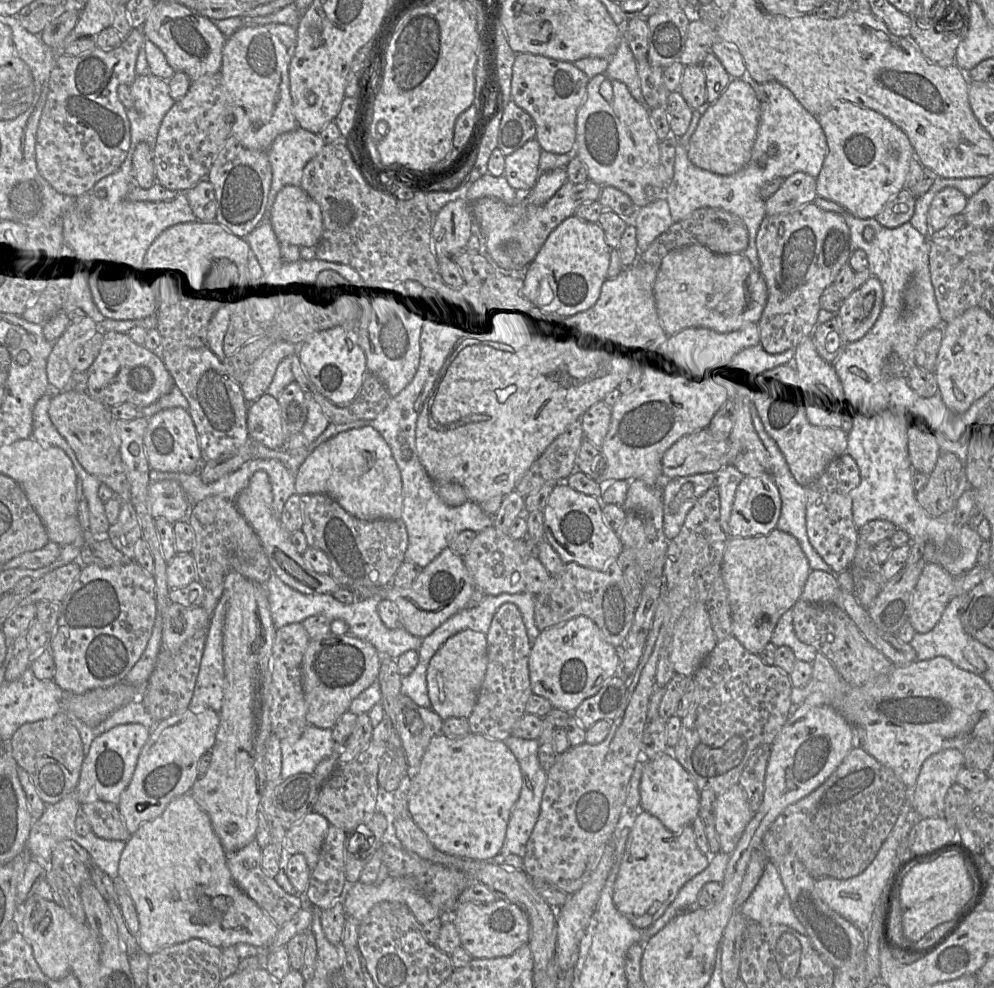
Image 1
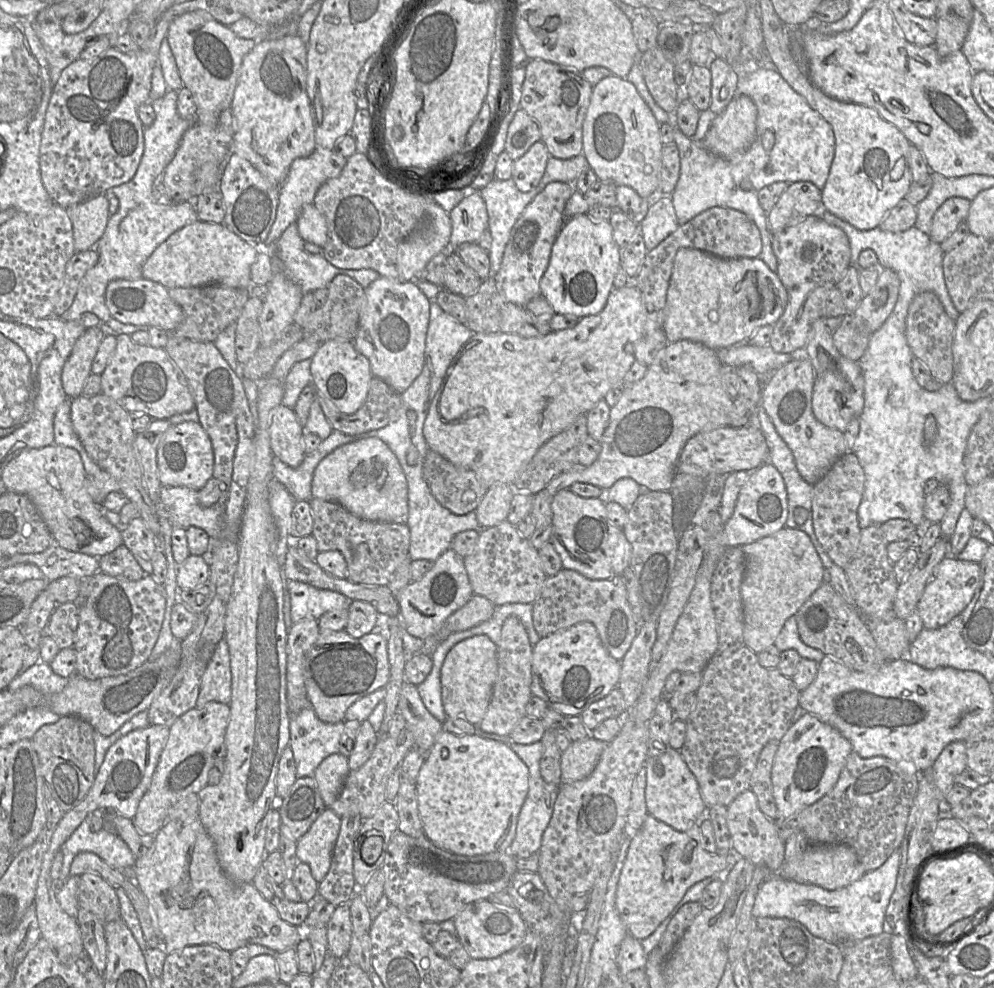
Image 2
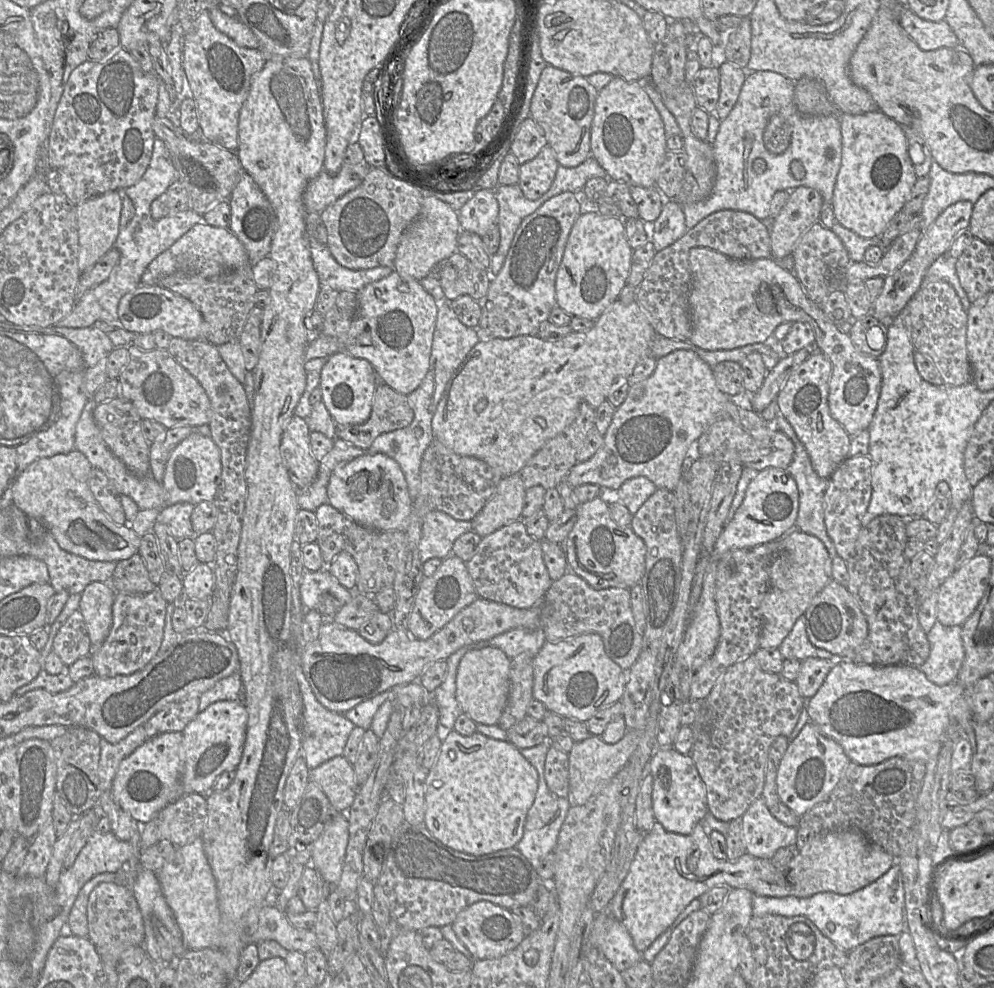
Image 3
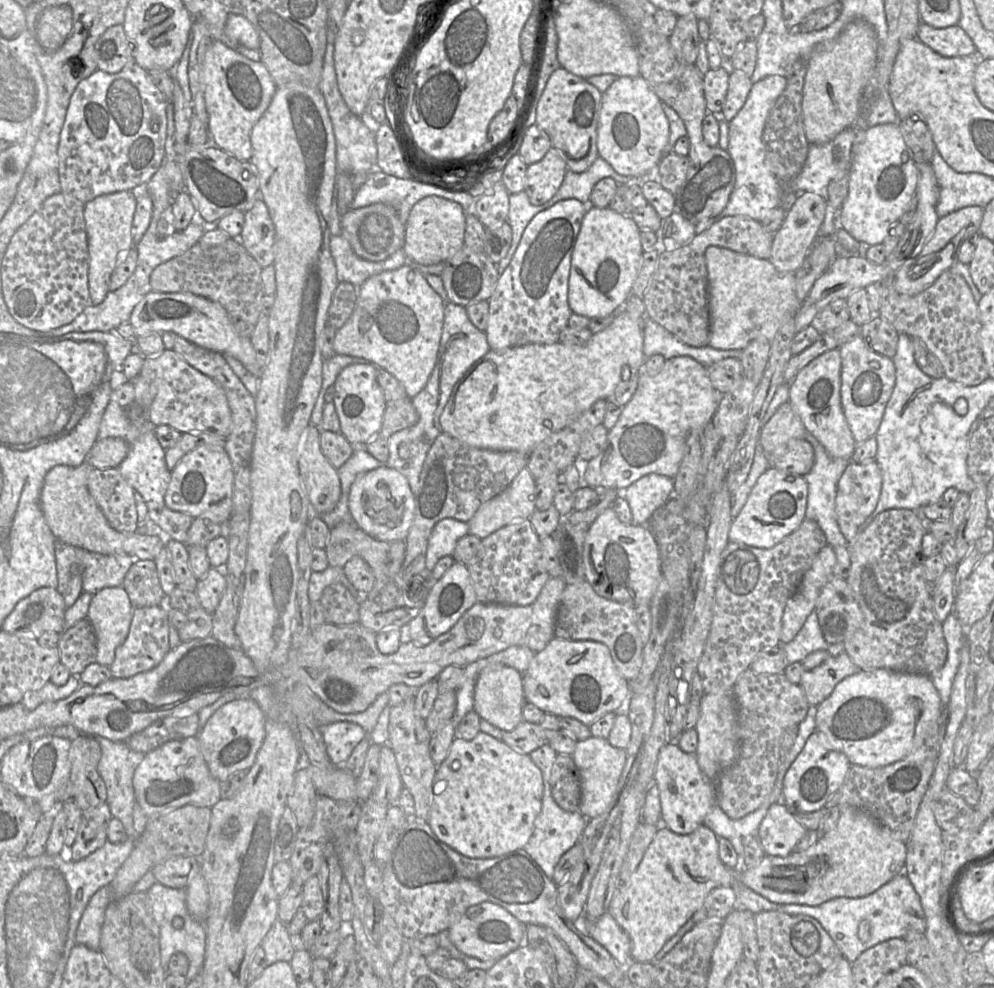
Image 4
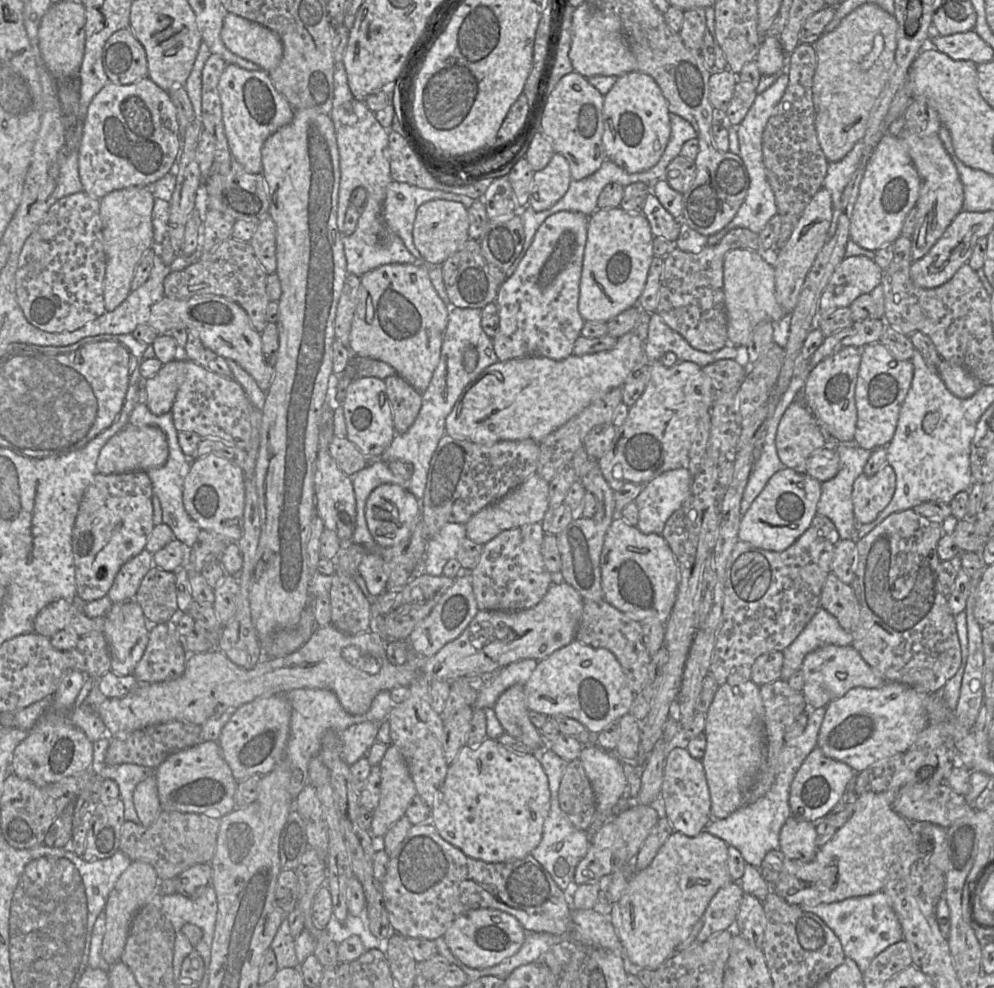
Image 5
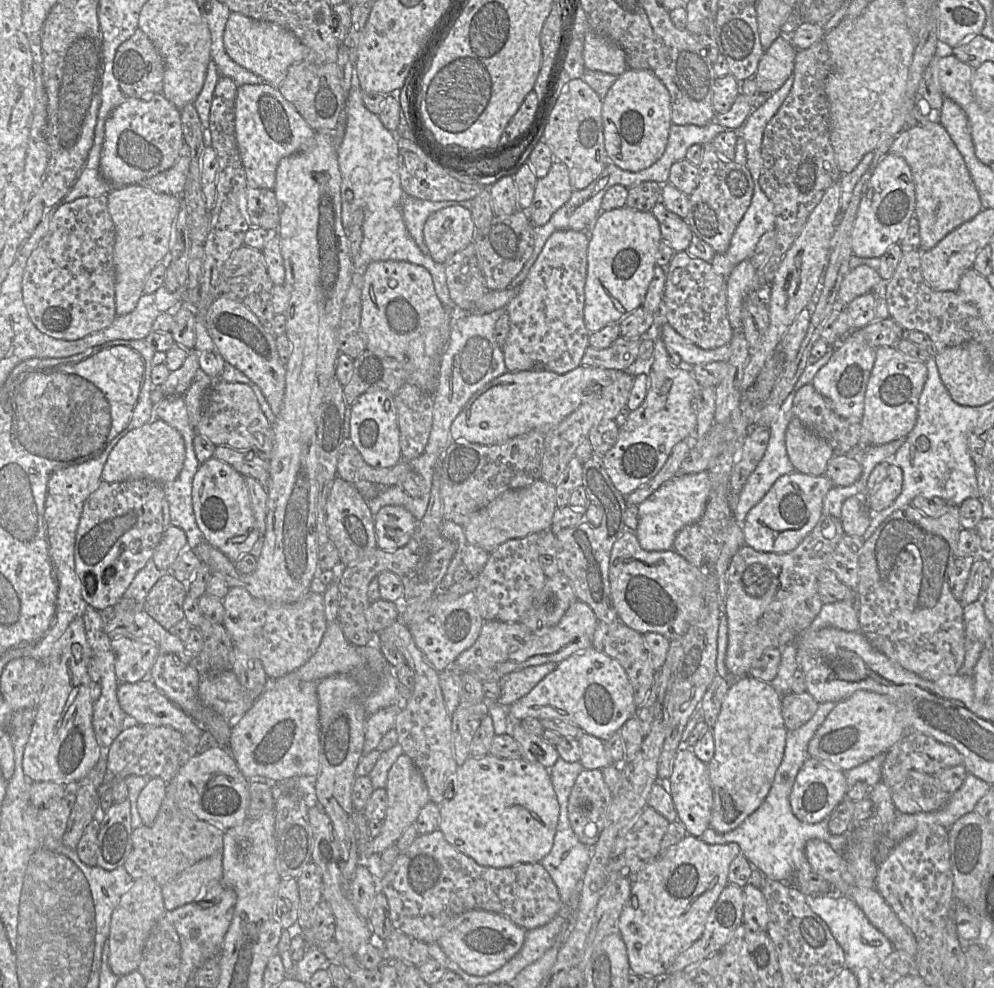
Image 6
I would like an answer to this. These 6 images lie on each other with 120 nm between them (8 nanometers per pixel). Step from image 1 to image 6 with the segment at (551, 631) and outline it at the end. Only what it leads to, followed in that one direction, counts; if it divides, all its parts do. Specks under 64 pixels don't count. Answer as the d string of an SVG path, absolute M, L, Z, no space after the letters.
M590 647L559 662L528 694L507 707L511 722L527 718L562 719L603 742L634 717L637 706L626 671L621 664Z

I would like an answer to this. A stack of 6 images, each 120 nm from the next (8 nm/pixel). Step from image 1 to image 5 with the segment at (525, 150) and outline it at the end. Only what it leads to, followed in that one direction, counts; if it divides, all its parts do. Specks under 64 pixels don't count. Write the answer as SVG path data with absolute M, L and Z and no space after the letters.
M554 153L547 166L533 174L528 206L537 212L550 209L565 195L571 181L566 158Z

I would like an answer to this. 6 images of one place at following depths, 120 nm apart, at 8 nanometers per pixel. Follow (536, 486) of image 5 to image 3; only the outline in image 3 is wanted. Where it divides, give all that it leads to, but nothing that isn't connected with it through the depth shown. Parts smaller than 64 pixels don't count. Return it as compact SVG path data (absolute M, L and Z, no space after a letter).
M519 473L503 477L490 500L471 521L472 530L485 537L513 521L523 520L526 490Z

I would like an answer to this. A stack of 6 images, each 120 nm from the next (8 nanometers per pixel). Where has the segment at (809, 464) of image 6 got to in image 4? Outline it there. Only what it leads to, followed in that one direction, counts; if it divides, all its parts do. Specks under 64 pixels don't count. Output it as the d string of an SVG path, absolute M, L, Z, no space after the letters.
M786 402L762 425L759 444L766 453L772 453L791 439L804 439L806 433L809 432L801 418L791 404Z

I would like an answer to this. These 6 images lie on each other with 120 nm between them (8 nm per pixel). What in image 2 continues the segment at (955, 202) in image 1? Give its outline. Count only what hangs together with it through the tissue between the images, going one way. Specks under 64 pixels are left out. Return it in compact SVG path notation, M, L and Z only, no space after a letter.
M961 197L947 199L934 213L929 237L941 244L967 218L971 202Z

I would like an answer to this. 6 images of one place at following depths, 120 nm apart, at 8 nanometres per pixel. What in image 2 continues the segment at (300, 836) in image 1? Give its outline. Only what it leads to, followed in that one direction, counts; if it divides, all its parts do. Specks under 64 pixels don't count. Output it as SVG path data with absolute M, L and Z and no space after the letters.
M327 808L297 841L297 857L310 867L311 874L318 883L329 871L340 826L341 817Z

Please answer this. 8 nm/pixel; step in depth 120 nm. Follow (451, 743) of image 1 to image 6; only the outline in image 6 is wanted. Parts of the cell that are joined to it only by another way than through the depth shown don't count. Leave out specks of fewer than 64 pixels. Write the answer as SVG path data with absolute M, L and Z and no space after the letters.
M470 756L452 779L452 796L439 804L439 828L457 851L481 866L493 868L540 863L551 851L559 803L549 770L523 758Z

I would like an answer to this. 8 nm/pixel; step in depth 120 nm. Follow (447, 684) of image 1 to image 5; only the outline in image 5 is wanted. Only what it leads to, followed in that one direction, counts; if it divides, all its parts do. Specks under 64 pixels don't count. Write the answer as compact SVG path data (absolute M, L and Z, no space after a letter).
M515 684L506 689L492 709L506 734L530 748L544 750L544 740L528 718L523 685Z

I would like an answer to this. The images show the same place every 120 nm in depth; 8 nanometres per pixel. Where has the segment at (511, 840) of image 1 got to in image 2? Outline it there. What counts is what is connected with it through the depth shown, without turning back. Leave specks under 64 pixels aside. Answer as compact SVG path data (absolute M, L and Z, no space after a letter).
M513 741L507 742L518 757L525 763L529 770L529 789L527 797L520 810L516 835L508 848L508 853L515 858L528 858L537 854L541 847L542 836L552 817L554 804L558 796L559 787L544 781L540 773L540 759L543 754L543 744L538 741L532 744L517 744Z

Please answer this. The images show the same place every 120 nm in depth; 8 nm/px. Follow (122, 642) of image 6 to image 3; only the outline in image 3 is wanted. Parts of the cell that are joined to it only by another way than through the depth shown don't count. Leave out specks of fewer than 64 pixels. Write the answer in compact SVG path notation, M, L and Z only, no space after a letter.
M94 581L81 593L79 610L84 616L92 651L106 639L112 626L112 606L116 590L105 582Z

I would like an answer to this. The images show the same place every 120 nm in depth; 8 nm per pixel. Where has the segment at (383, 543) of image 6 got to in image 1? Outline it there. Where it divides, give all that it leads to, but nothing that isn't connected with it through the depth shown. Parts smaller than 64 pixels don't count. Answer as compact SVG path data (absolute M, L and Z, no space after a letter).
M372 426L342 431L315 447L295 475L295 492L325 494L346 512L365 520L400 520L403 509L400 470L389 445Z

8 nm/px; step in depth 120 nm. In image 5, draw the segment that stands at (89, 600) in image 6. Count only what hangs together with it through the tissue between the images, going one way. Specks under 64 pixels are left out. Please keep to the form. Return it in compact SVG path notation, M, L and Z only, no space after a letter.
M144 471L95 474L79 503L72 529L75 607L82 610L86 603L105 597L121 566L144 550L154 527L152 496L151 480Z

